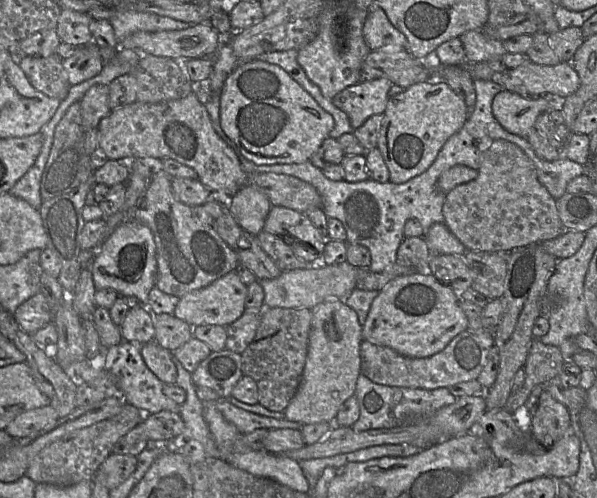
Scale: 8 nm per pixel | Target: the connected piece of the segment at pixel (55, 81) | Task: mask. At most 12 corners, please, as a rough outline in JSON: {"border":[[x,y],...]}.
{"border":[[61,56],[16,59],[35,89],[61,101],[71,84]]}

